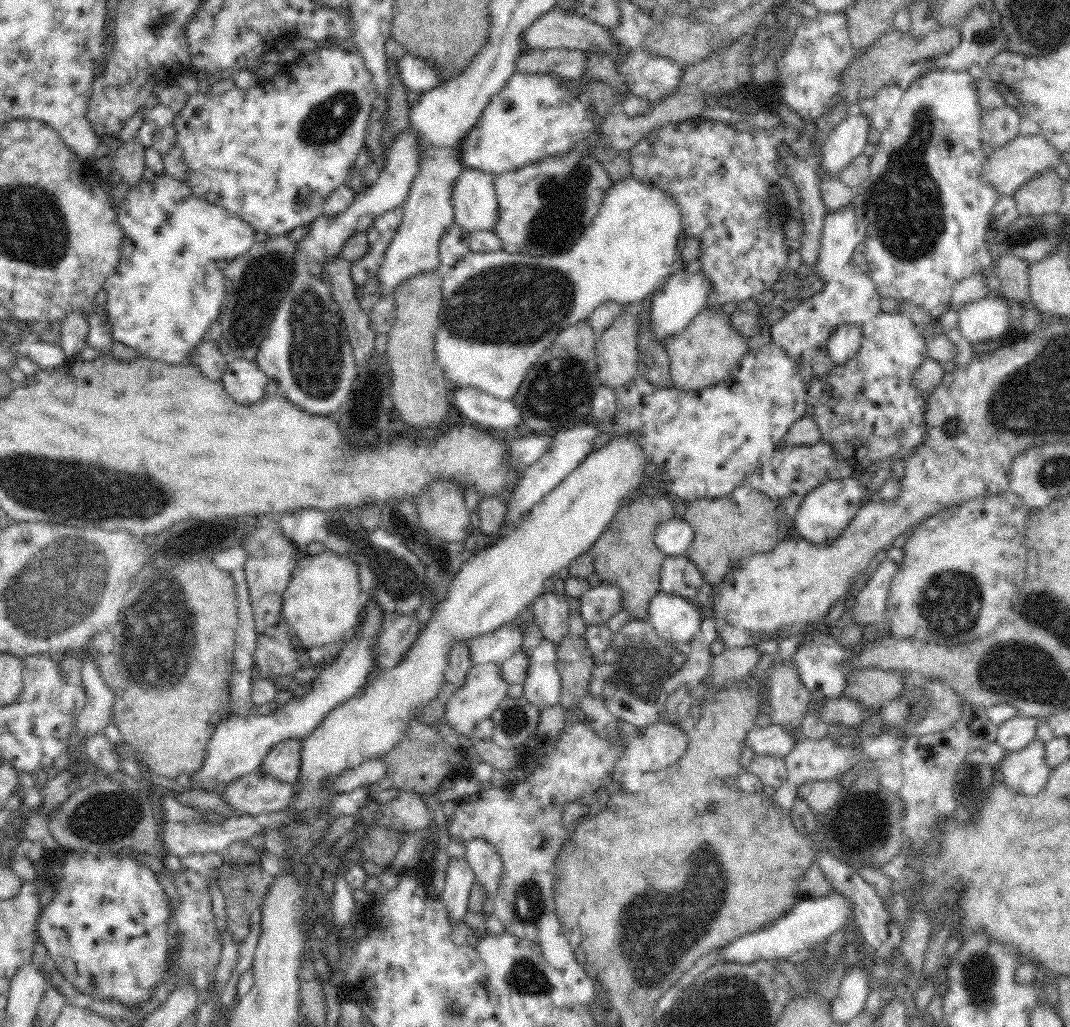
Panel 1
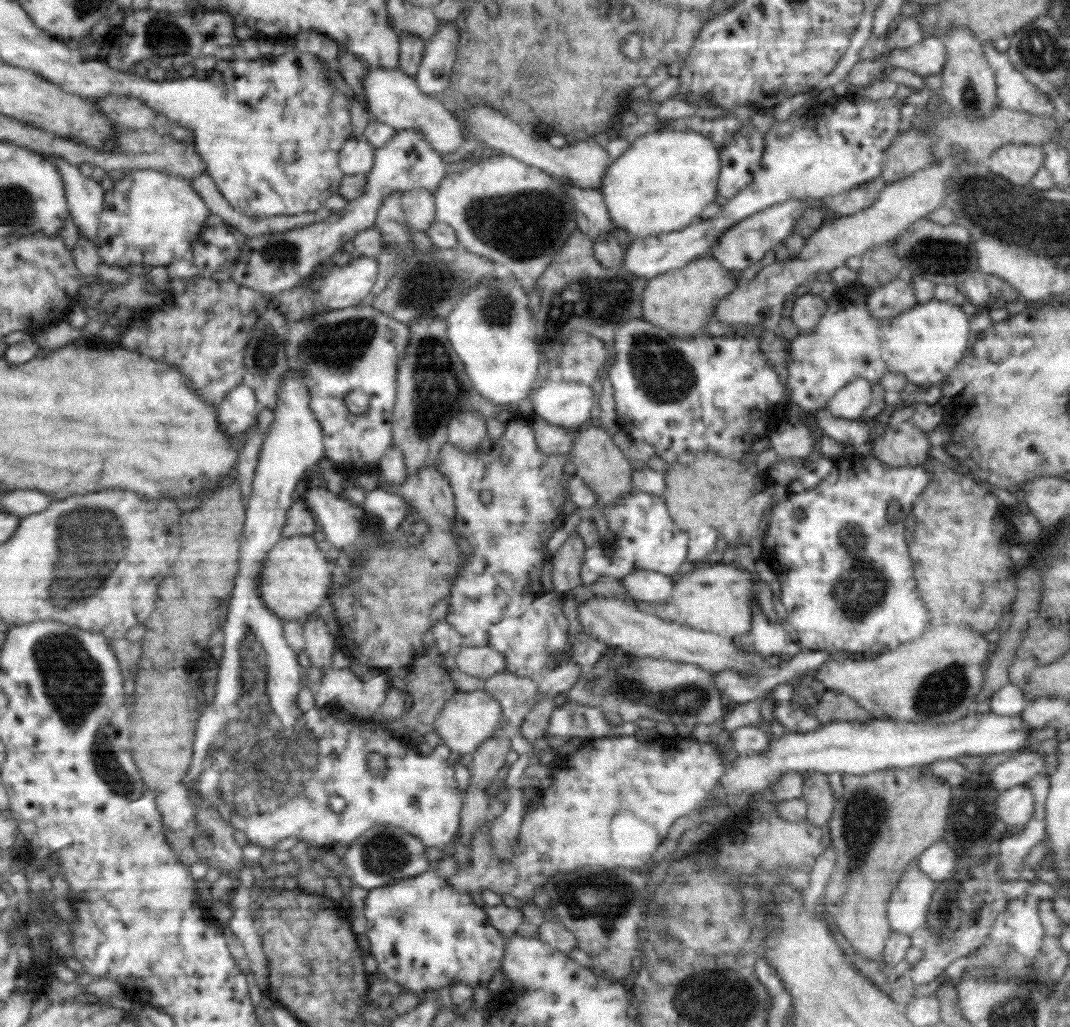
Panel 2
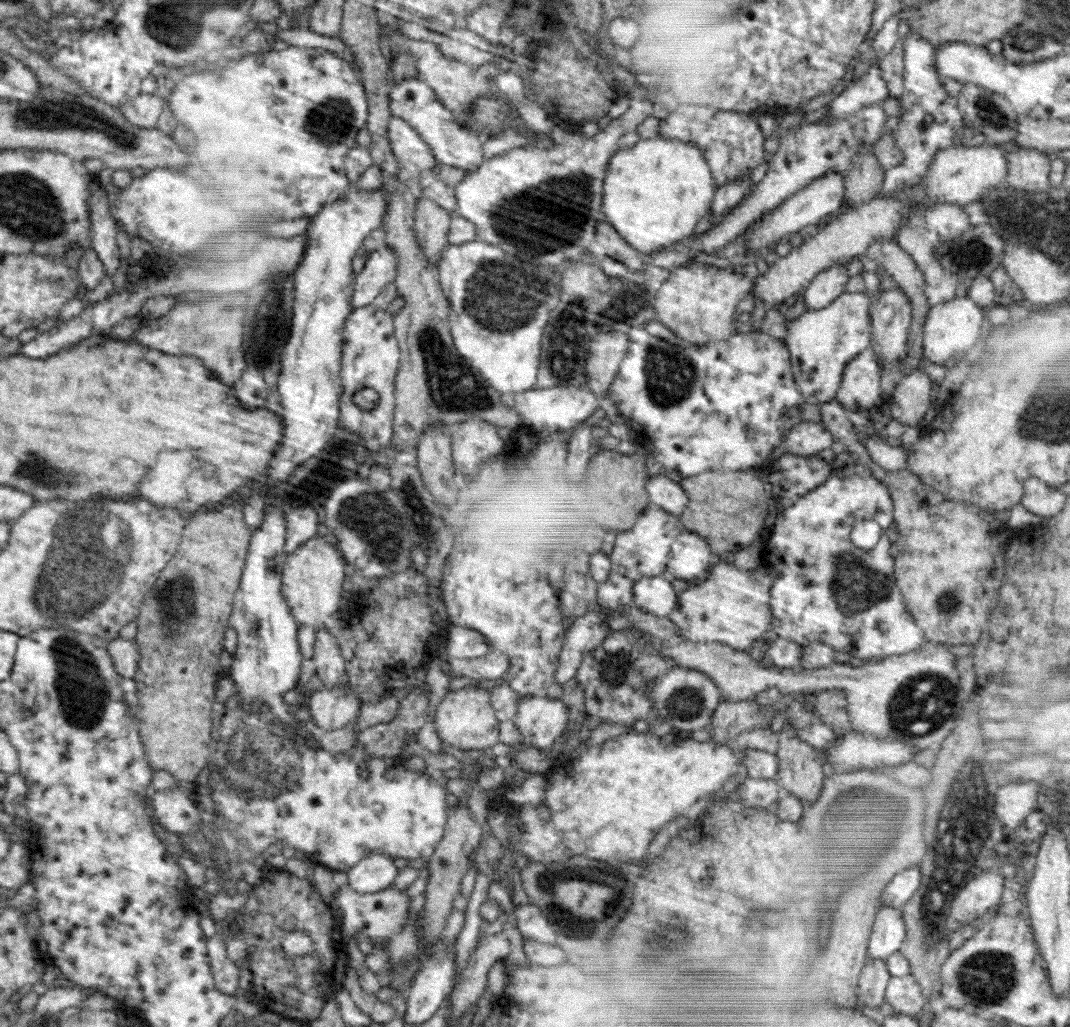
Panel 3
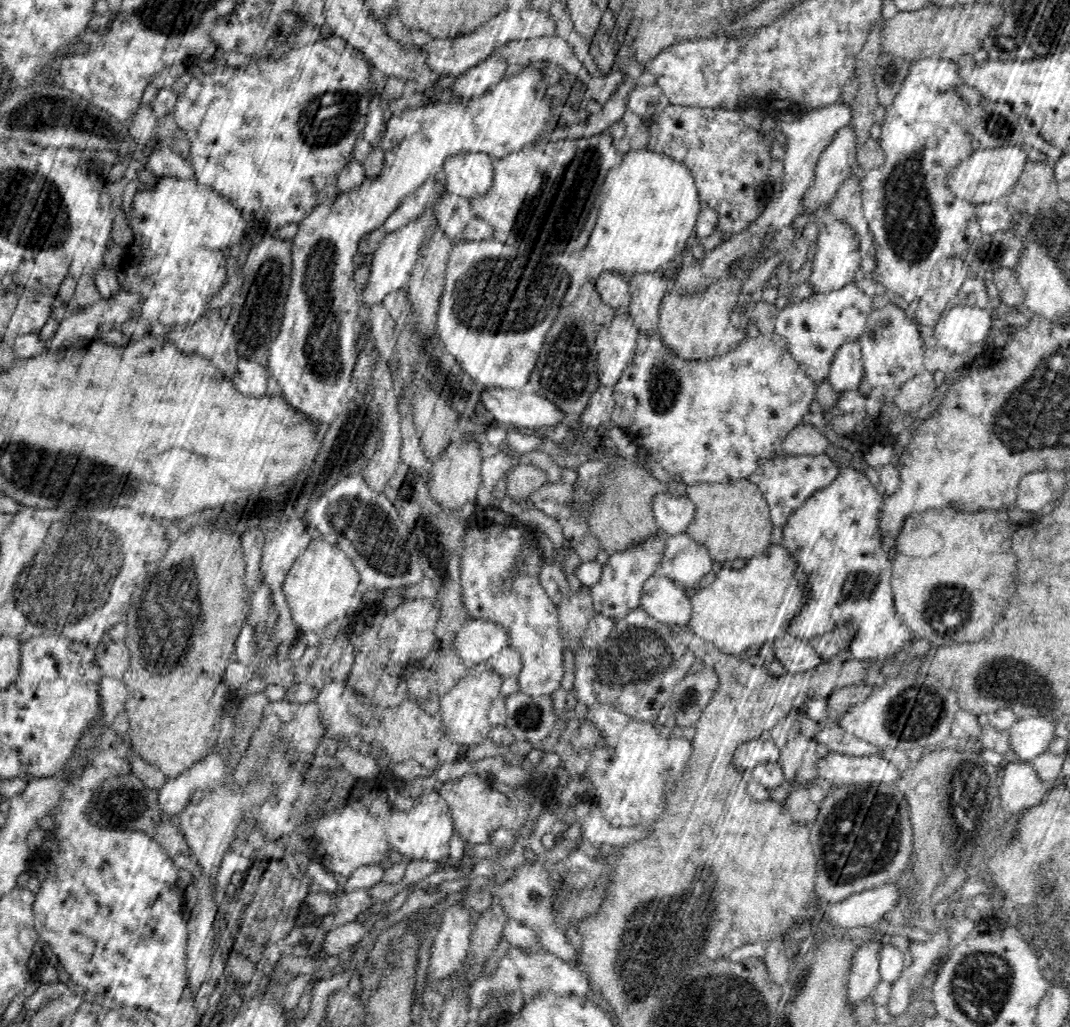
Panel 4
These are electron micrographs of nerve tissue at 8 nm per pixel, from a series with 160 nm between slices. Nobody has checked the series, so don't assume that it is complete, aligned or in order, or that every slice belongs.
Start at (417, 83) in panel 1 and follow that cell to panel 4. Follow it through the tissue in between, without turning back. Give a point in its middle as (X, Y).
(450, 57)

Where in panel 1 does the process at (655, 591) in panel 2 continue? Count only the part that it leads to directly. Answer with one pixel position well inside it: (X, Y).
(677, 619)

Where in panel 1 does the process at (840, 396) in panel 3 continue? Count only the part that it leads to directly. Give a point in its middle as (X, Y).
(845, 343)

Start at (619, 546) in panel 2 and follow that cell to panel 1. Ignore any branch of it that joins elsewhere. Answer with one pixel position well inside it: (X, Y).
(604, 601)

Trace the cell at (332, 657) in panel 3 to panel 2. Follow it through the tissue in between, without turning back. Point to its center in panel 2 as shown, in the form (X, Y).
(319, 644)

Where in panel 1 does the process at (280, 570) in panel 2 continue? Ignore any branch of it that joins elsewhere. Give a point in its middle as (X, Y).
(323, 601)

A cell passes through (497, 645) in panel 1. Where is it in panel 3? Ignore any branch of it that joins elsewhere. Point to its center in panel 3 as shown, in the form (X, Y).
(463, 643)

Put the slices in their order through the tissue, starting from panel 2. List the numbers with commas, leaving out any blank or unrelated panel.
2, 3, 4, 1

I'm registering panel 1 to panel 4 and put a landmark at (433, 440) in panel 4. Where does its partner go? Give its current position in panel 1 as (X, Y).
(429, 450)

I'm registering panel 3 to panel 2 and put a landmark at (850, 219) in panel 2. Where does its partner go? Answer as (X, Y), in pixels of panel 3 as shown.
(860, 214)

